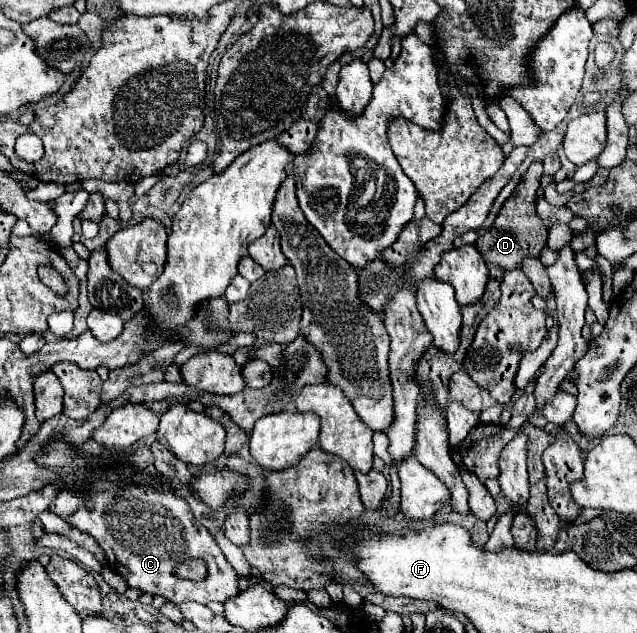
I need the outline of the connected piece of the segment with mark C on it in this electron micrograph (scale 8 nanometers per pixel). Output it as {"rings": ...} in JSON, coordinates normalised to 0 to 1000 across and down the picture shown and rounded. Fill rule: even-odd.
{"rings":[[[237,746],[237,755],[250,765],[250,771],[234,768],[234,765],[209,765],[209,761],[203,761],[203,765],[187,765],[187,761],[171,761],[171,758],[149,761],[146,768],[140,768],[140,774],[133,780],[130,806],[121,806],[118,812],[105,815],[105,825],[133,844],[143,844],[155,856],[155,863],[162,866],[162,872],[168,878],[171,897],[177,904],[184,904],[187,910],[193,910],[206,929],[218,929],[240,942],[243,938],[259,942],[272,954],[287,954],[297,948],[306,948],[312,954],[322,954],[328,948],[353,951],[356,945],[375,938],[378,929],[375,929],[372,904],[353,885],[347,866],[341,863],[341,856],[334,853],[328,837],[303,815],[297,796],[275,780],[275,774],[265,768],[265,761],[256,752],[250,758],[250,749]],[[133,793],[143,793],[146,803],[137,803]],[[306,882],[312,882],[325,891],[325,910],[319,916],[306,919],[306,916],[290,916],[290,913],[275,910],[275,897],[284,888],[306,885]]]}

